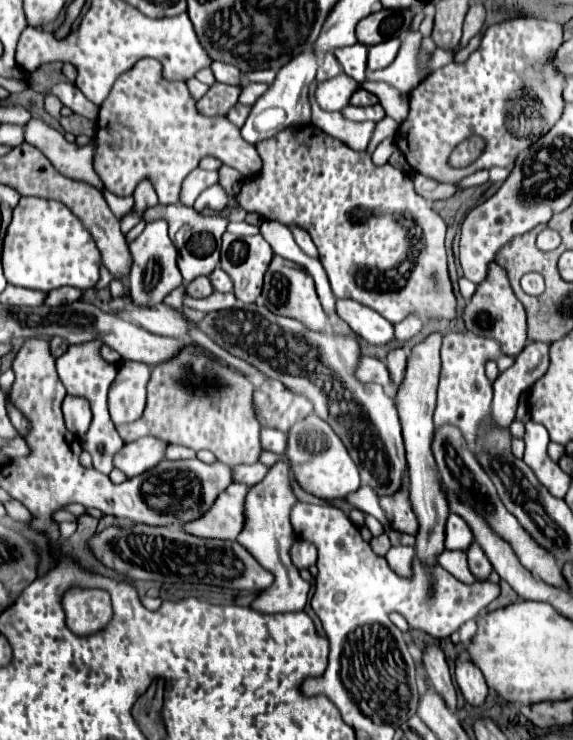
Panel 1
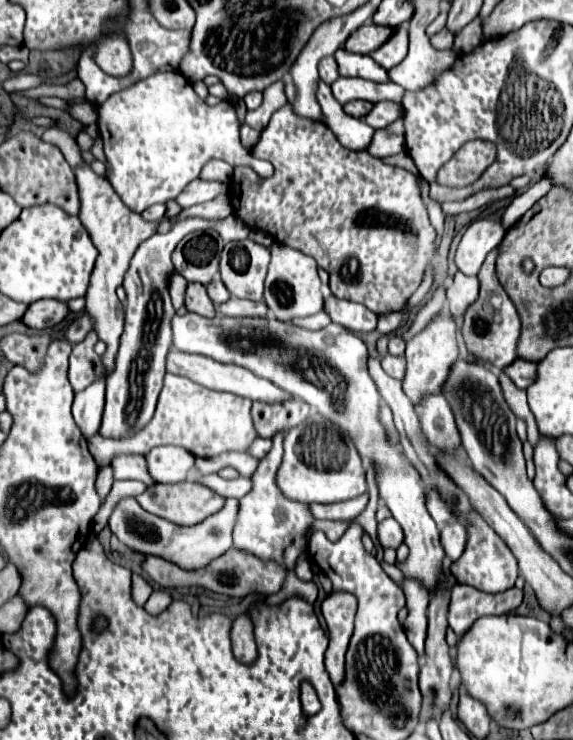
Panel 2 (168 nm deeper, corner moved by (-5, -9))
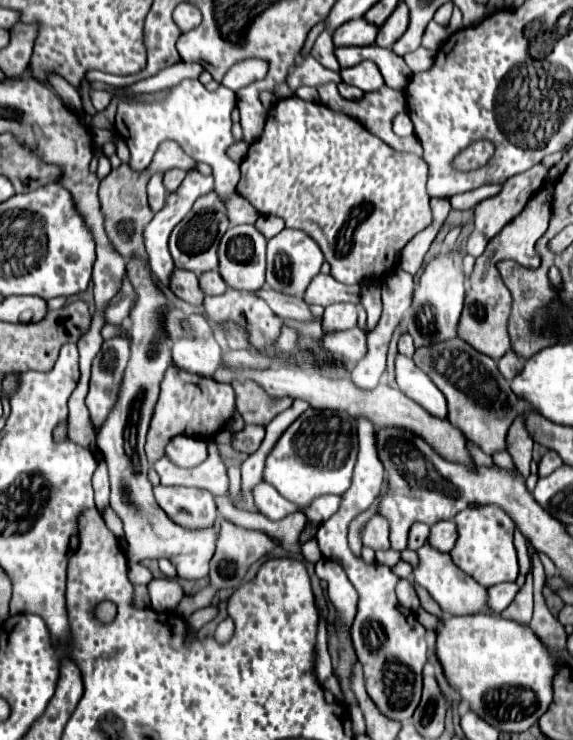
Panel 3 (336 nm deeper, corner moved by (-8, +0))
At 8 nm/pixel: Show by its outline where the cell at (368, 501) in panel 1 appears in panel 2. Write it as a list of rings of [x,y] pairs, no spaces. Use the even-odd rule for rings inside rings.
[[[363,493],[351,501],[343,501],[343,503],[333,503],[333,505],[311,505],[311,513],[315,519],[333,519],[333,521],[351,521],[351,517],[355,519],[359,513],[363,513],[363,509],[369,503],[369,493]]]

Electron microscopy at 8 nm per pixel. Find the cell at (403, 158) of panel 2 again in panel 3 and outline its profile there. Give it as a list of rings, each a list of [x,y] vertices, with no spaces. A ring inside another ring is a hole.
[[[322,84],[318,86],[318,92],[320,92],[320,102],[326,104],[328,108],[332,110],[338,110],[338,112],[344,112],[352,118],[356,118],[366,130],[370,130],[374,136],[378,136],[380,140],[384,140],[388,146],[392,146],[394,150],[402,150],[402,152],[412,152],[412,154],[418,154],[422,156],[422,146],[418,144],[418,138],[416,136],[408,136],[408,138],[400,138],[392,132],[392,120],[396,114],[400,112],[406,112],[406,98],[404,98],[404,92],[394,92],[392,88],[384,86],[380,88],[378,92],[368,92],[364,94],[362,100],[344,100],[340,94],[338,94],[338,88],[336,84]]]

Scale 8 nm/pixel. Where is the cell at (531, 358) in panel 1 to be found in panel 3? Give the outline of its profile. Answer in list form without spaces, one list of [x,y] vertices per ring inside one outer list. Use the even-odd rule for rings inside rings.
[[[506,352],[506,356],[502,356],[498,360],[498,370],[502,372],[502,376],[506,376],[506,380],[512,380],[522,368],[524,368],[524,364],[514,352]]]

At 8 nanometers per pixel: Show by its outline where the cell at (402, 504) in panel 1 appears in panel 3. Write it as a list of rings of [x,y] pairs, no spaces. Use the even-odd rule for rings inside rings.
[[[372,516],[362,528],[362,544],[372,550],[388,550],[388,522],[382,516]]]

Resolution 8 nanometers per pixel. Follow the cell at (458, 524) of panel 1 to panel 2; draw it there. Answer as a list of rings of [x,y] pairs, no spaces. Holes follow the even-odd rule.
[[[449,523],[441,529],[441,545],[449,561],[457,561],[467,545],[467,529],[459,523]]]

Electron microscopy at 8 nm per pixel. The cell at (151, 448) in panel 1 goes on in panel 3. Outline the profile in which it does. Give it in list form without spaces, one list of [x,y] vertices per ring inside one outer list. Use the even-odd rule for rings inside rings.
[[[176,436],[168,442],[166,456],[180,468],[194,468],[206,460],[206,448],[206,442],[198,442],[198,438]]]

